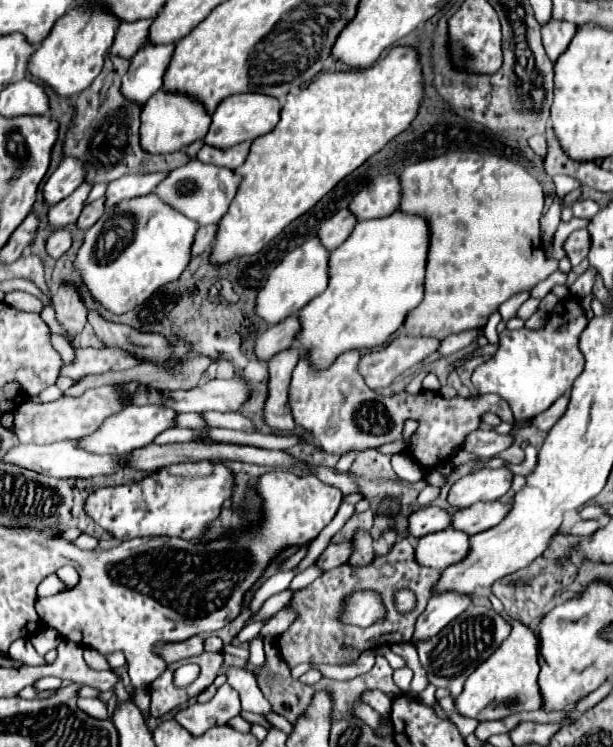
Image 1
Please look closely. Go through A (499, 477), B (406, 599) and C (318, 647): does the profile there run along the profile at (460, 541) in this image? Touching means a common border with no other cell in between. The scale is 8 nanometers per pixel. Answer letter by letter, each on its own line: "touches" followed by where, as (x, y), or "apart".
A: apart
B: apart
C: touches (421, 563)

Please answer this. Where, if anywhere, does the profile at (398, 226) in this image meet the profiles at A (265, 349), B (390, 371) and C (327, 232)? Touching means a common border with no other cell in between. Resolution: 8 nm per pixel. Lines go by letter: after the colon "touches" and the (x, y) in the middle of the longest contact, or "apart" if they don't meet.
A: touches (300, 330)
B: touches (375, 347)
C: touches (346, 238)

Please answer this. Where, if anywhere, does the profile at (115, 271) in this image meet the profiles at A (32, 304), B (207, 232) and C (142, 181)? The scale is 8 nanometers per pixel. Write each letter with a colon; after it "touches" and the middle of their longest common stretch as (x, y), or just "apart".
A: apart
B: touches (193, 241)
C: touches (129, 198)

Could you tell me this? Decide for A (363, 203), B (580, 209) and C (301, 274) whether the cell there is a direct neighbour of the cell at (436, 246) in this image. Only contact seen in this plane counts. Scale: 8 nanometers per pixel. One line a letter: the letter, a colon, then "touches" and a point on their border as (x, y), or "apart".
A: touches (402, 191)
B: apart
C: apart

